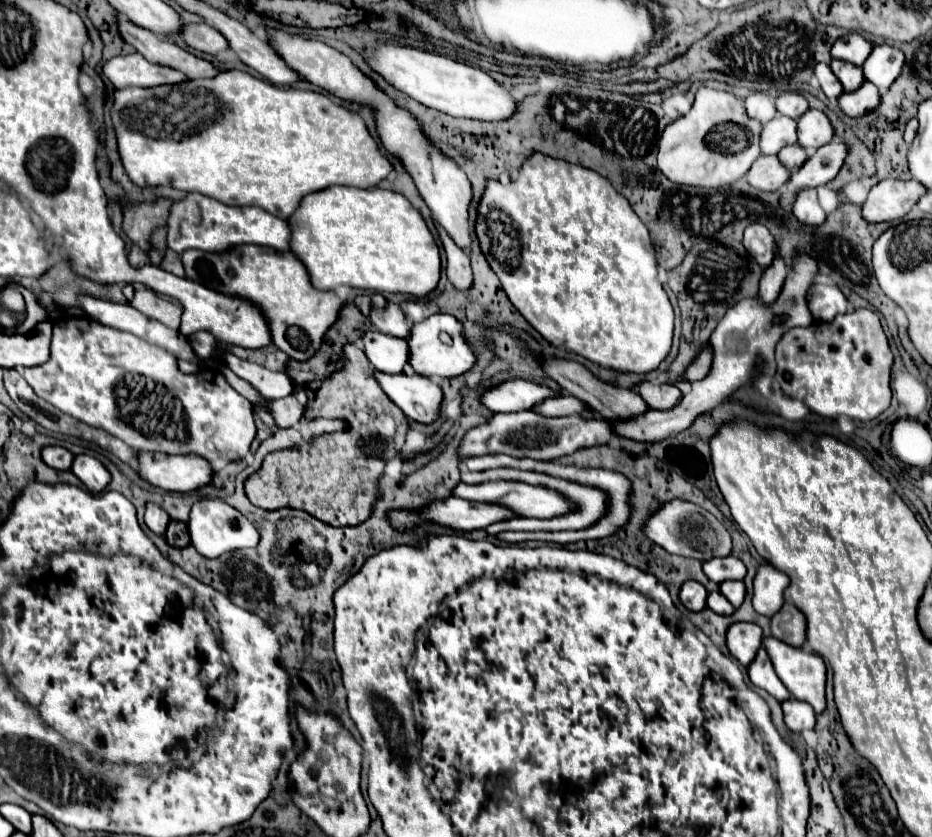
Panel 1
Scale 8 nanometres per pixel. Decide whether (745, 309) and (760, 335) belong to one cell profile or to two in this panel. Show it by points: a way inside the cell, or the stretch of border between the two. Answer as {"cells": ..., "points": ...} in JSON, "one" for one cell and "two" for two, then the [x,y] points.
{"cells":"one","points":[[759,321]]}

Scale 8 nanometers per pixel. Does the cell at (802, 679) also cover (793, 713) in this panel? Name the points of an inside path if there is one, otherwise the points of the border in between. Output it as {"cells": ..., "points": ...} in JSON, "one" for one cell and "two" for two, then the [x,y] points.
{"cells":"two","points":[[791,697],[794,697],[796,700],[801,700],[802,702],[808,703],[810,706],[812,706],[816,715]]}

